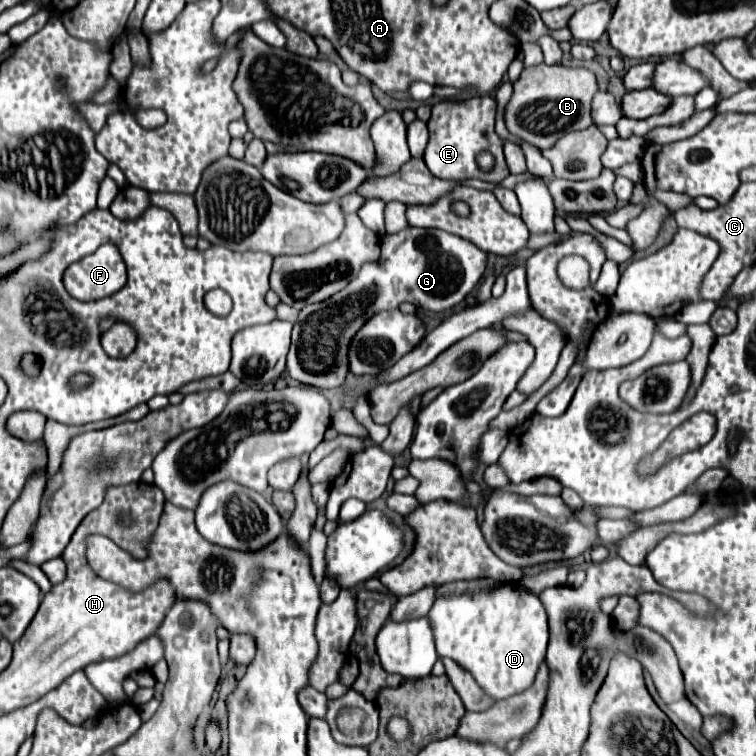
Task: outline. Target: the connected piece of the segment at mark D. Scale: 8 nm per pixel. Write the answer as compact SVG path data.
M517 584L475 596L441 596L427 614L437 638L437 654L453 658L473 674L479 686L495 700L527 690L545 660L547 614L537 596L525 594Z

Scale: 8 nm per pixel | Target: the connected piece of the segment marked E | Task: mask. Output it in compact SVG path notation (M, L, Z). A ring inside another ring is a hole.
M473 96L463 102L455 100L441 100L433 106L429 126L429 144L425 148L425 164L429 166L431 174L437 178L464 180L476 178L482 181L499 184L509 176L505 156L503 156L503 140L495 132L495 110L497 104L491 96ZM481 150L493 152L497 164L490 172L481 171L477 168L475 156Z

